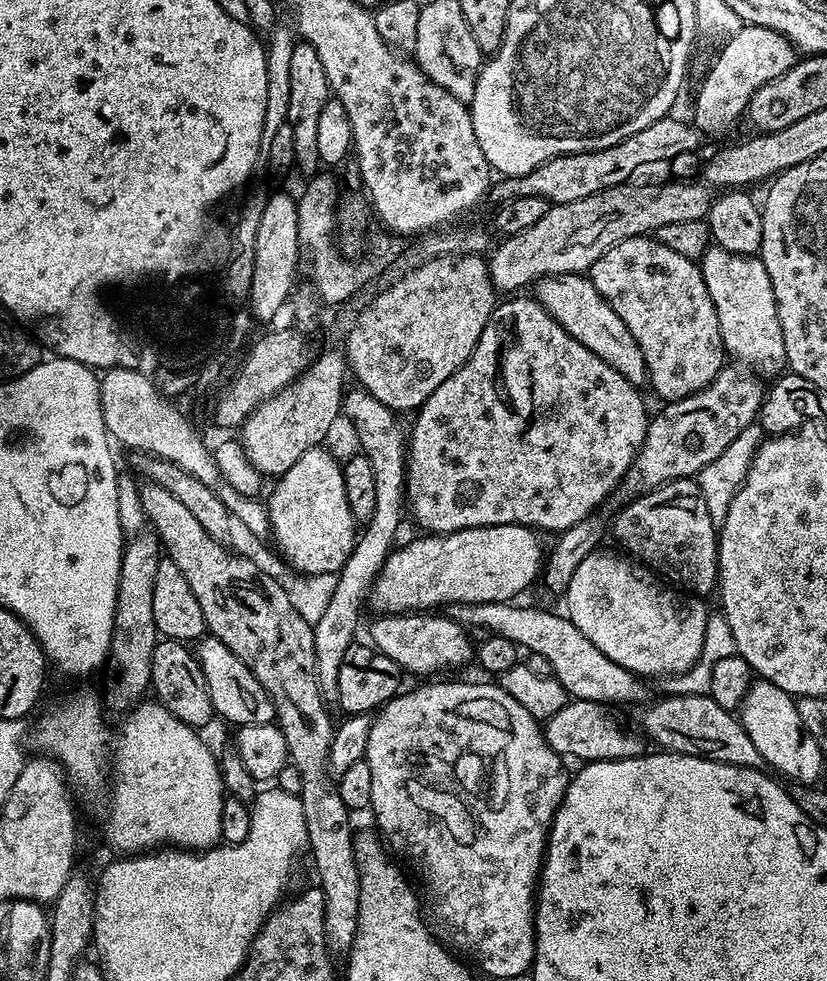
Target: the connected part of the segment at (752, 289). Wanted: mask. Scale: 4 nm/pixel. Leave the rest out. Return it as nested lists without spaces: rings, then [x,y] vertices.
[[[710,246],[698,263],[702,278],[706,282],[706,290],[710,290],[710,298],[718,314],[718,326],[725,353],[731,359],[732,356],[736,359],[733,361],[747,366],[761,377],[779,377],[786,368],[782,326],[778,322],[770,274],[766,274],[766,266],[759,255],[730,254],[730,250]]]

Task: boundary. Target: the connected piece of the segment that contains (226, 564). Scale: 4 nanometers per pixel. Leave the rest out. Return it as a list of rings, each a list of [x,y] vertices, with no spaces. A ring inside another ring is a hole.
[[[151,482],[139,485],[140,510],[145,521],[148,520],[151,531],[160,541],[163,555],[182,570],[186,582],[190,582],[190,590],[194,590],[194,598],[198,598],[198,606],[202,606],[204,623],[211,635],[218,637],[241,662],[250,669],[254,678],[262,682],[266,694],[272,699],[276,711],[275,723],[279,724],[282,734],[286,738],[288,759],[294,766],[298,766],[298,774],[302,774],[302,790],[300,801],[304,807],[306,818],[306,834],[308,835],[307,851],[312,852],[312,864],[320,875],[318,887],[326,898],[326,942],[328,951],[333,957],[340,958],[352,951],[352,943],[356,937],[358,926],[358,906],[360,905],[360,871],[356,865],[356,845],[354,843],[354,828],[348,825],[350,813],[346,806],[342,806],[342,798],[334,790],[333,781],[328,771],[328,755],[332,742],[334,719],[324,702],[324,695],[320,692],[316,677],[316,663],[314,662],[314,634],[312,625],[290,606],[286,593],[278,584],[271,571],[263,572],[252,560],[231,552],[221,541],[216,540],[202,525],[198,518],[170,494],[162,486]]]

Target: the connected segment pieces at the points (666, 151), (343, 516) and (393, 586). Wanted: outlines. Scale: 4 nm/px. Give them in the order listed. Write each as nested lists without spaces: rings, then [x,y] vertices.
[[[669,114],[658,118],[646,130],[638,130],[638,134],[630,134],[622,142],[605,148],[589,148],[587,152],[566,152],[554,157],[550,162],[530,170],[525,176],[505,176],[491,185],[490,196],[493,201],[509,200],[512,196],[534,194],[548,200],[549,205],[578,202],[582,198],[590,198],[590,194],[598,194],[607,188],[616,188],[627,184],[639,168],[648,168],[651,164],[663,165],[674,158],[674,154],[697,151],[701,146],[701,133],[691,123],[675,120]]]
[[[321,446],[318,448],[311,448],[306,450],[306,454],[302,454],[302,458],[298,458],[298,462],[294,462],[294,466],[290,466],[290,470],[286,470],[286,474],[282,474],[275,481],[276,484],[272,488],[272,493],[269,494],[268,500],[266,499],[266,507],[268,510],[268,523],[270,525],[271,539],[276,539],[276,544],[280,547],[280,552],[289,560],[291,567],[297,573],[304,575],[326,574],[327,572],[339,573],[340,568],[346,562],[346,558],[351,554],[352,548],[356,544],[358,535],[358,522],[352,516],[350,510],[350,502],[346,502],[346,486],[344,485],[344,469],[341,461],[335,460],[330,453],[327,452],[327,447]]]
[[[499,524],[498,526],[482,526],[481,528],[463,528],[457,532],[445,532],[443,534],[420,534],[417,540],[412,540],[409,544],[401,543],[393,547],[388,553],[386,562],[382,566],[380,573],[376,576],[376,582],[370,589],[370,604],[377,609],[380,614],[416,614],[421,610],[436,610],[441,606],[449,604],[502,604],[512,602],[517,599],[519,592],[524,592],[532,583],[537,583],[538,575],[542,570],[542,554],[540,558],[540,540],[533,529],[523,524]]]

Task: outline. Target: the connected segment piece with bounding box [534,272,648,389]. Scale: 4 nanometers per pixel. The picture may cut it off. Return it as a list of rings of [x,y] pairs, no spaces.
[[[571,272],[561,276],[543,276],[541,280],[535,281],[535,288],[534,299],[559,322],[566,334],[582,342],[586,350],[598,354],[602,362],[618,370],[618,374],[622,374],[622,378],[626,378],[626,382],[635,388],[643,389],[648,384],[646,358],[642,358],[642,350],[638,342],[634,342],[634,334],[626,330],[626,322],[614,314],[610,302],[598,294],[587,275]]]

